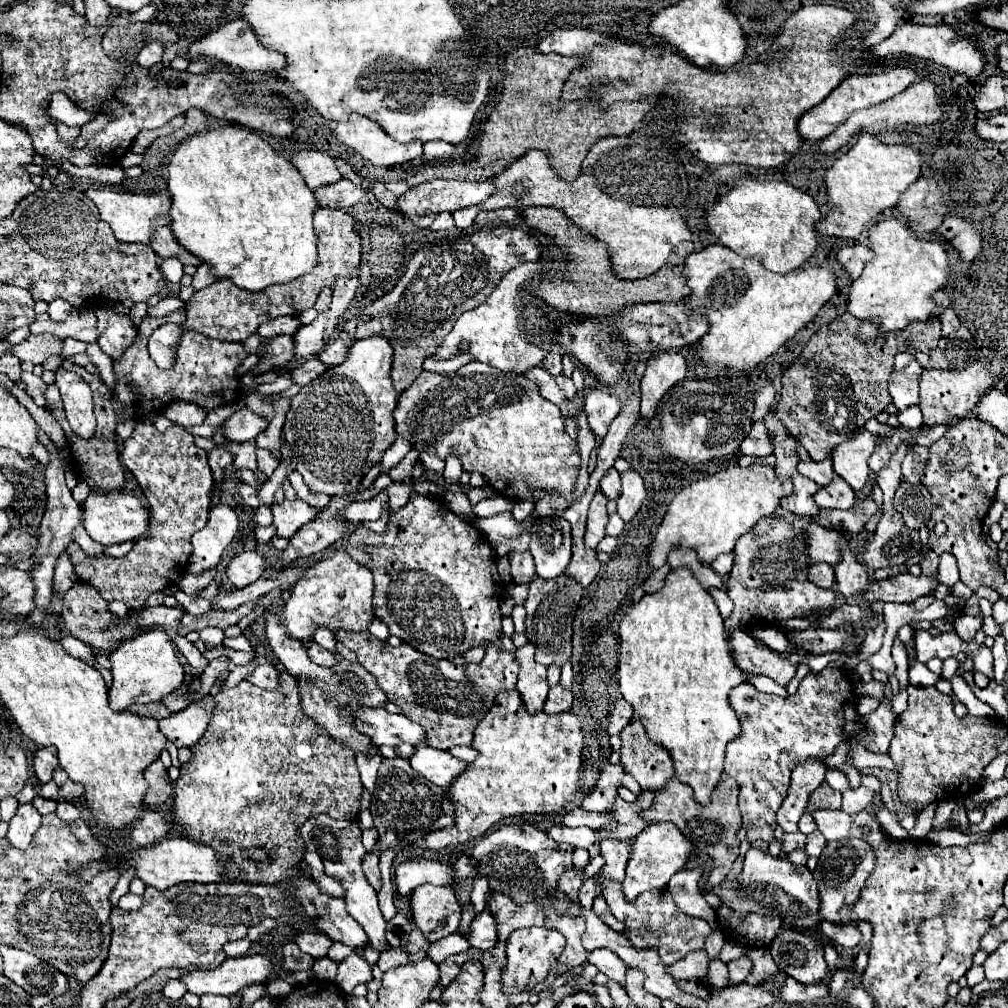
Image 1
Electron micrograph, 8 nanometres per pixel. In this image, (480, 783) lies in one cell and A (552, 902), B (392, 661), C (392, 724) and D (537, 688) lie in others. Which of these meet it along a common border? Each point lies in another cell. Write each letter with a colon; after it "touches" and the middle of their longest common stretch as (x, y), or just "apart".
A: touches (487, 832)
B: touches (488, 711)
C: apart
D: touches (524, 702)

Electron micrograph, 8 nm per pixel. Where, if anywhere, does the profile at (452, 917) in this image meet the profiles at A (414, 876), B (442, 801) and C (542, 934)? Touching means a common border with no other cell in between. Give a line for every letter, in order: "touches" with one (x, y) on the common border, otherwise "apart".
A: touches (431, 883)
B: apart
C: apart

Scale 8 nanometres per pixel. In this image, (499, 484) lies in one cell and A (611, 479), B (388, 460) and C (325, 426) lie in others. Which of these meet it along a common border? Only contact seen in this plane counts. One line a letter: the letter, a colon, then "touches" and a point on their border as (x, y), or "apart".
A: apart
B: touches (406, 438)
C: touches (393, 414)

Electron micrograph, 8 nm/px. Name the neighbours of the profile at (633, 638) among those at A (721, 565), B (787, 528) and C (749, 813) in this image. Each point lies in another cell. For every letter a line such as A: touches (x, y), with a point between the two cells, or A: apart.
A: apart
B: touches (725, 632)
C: touches (738, 721)

